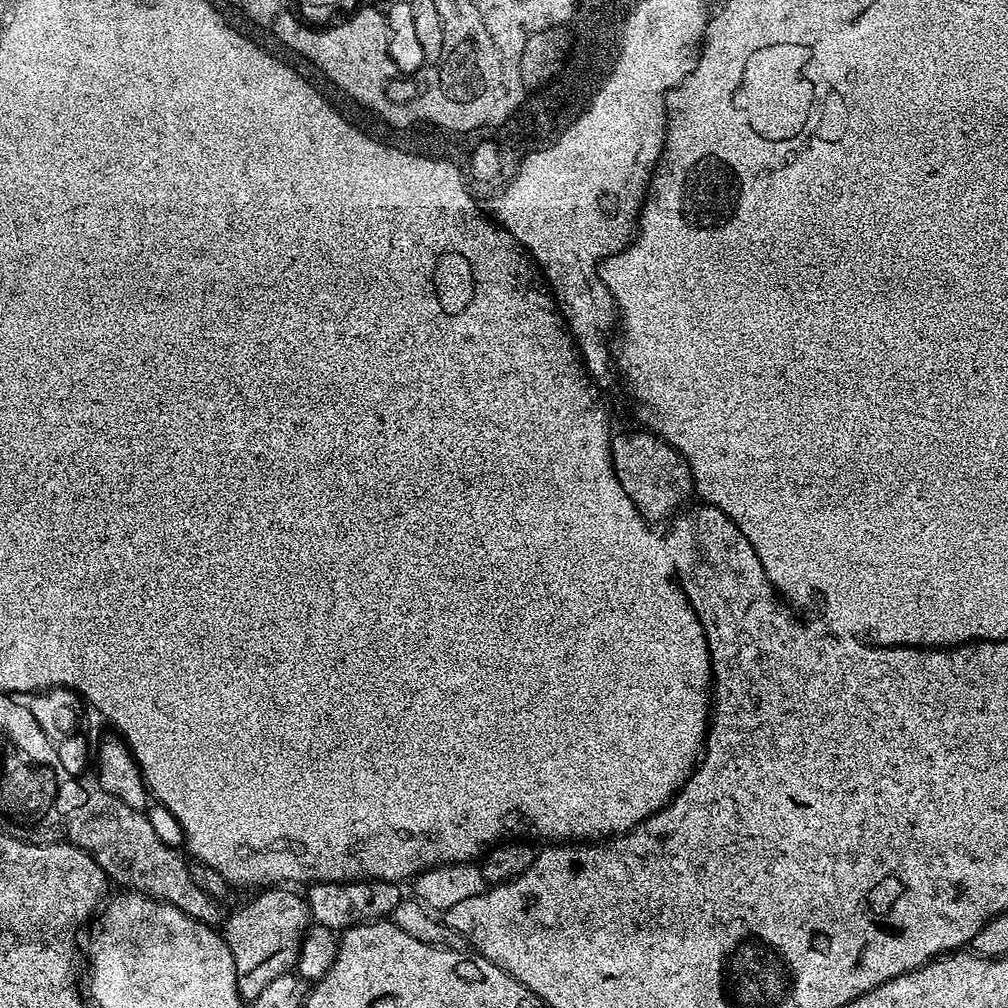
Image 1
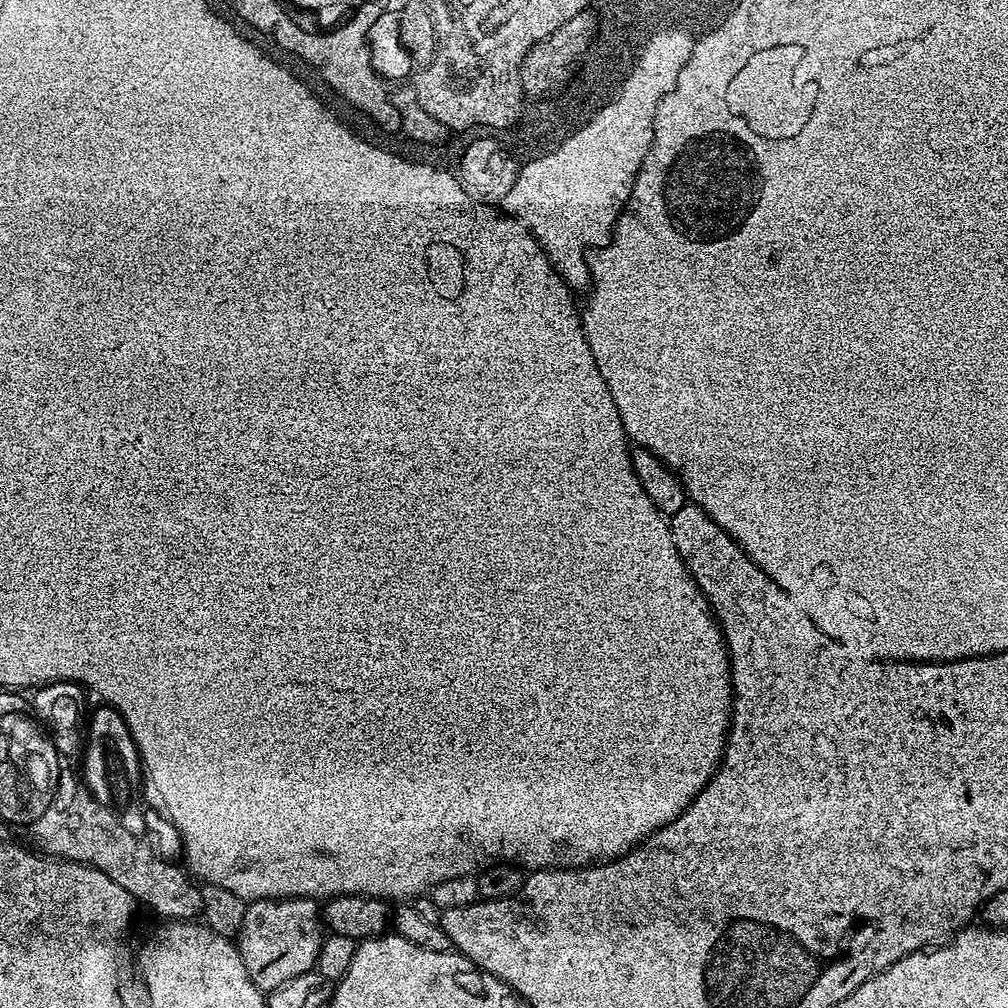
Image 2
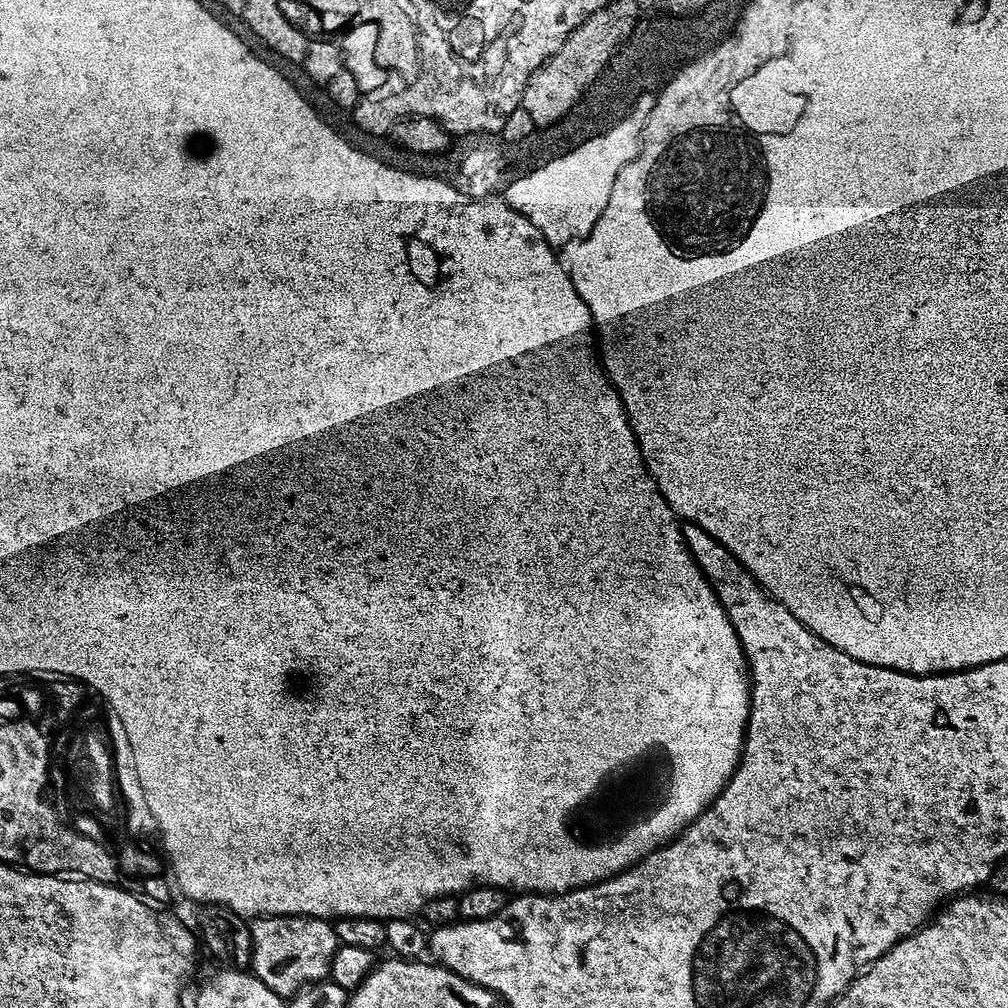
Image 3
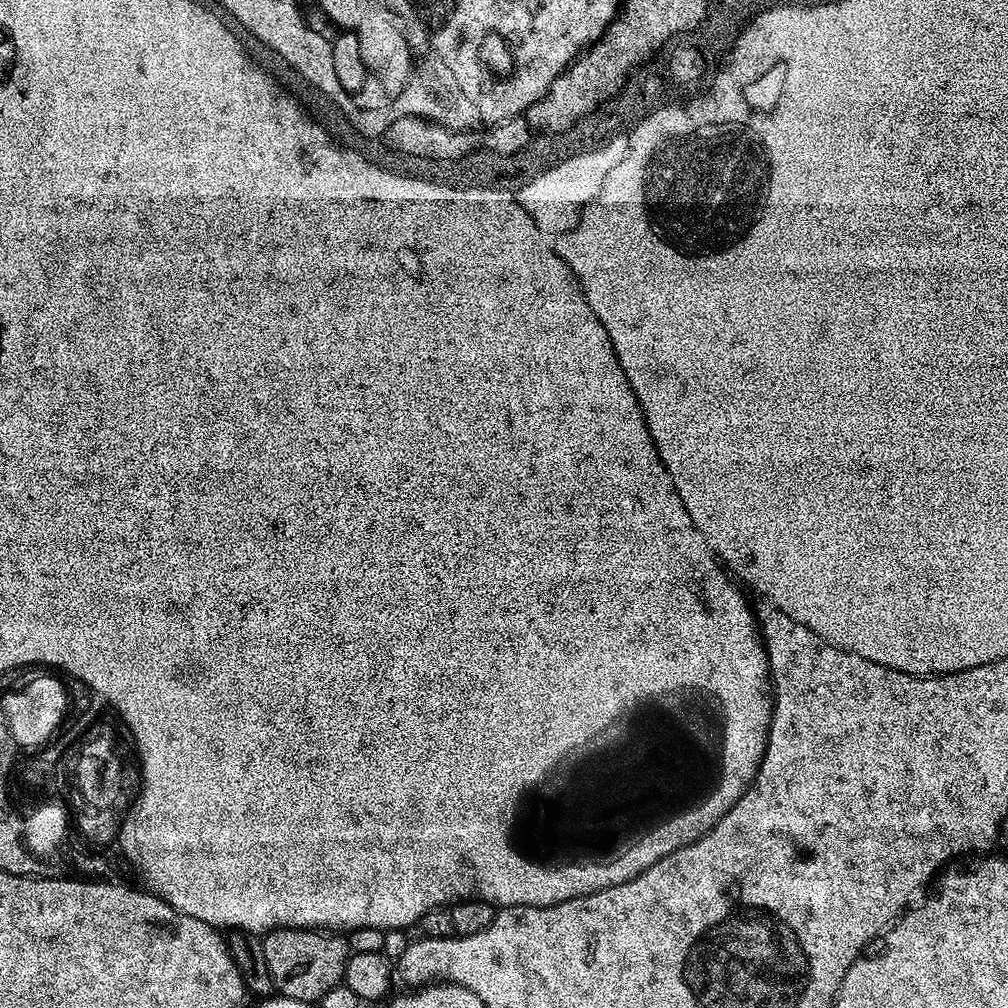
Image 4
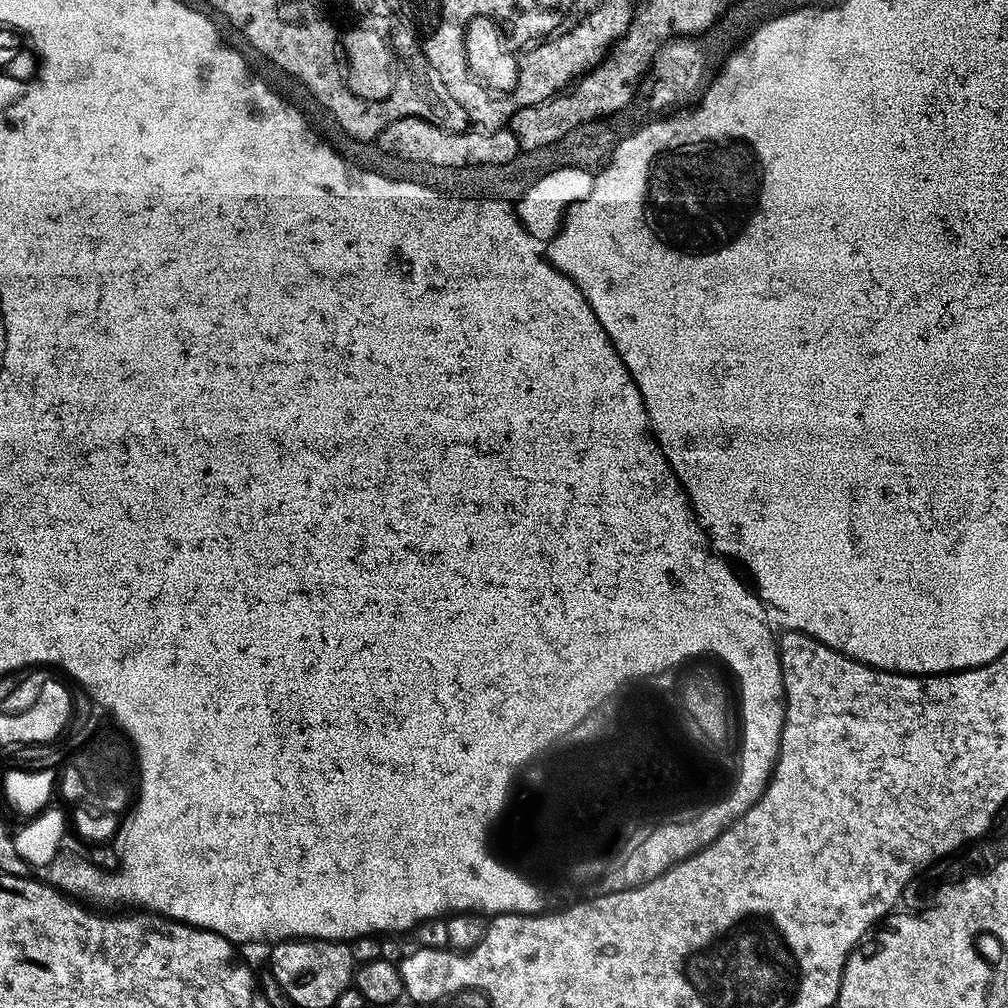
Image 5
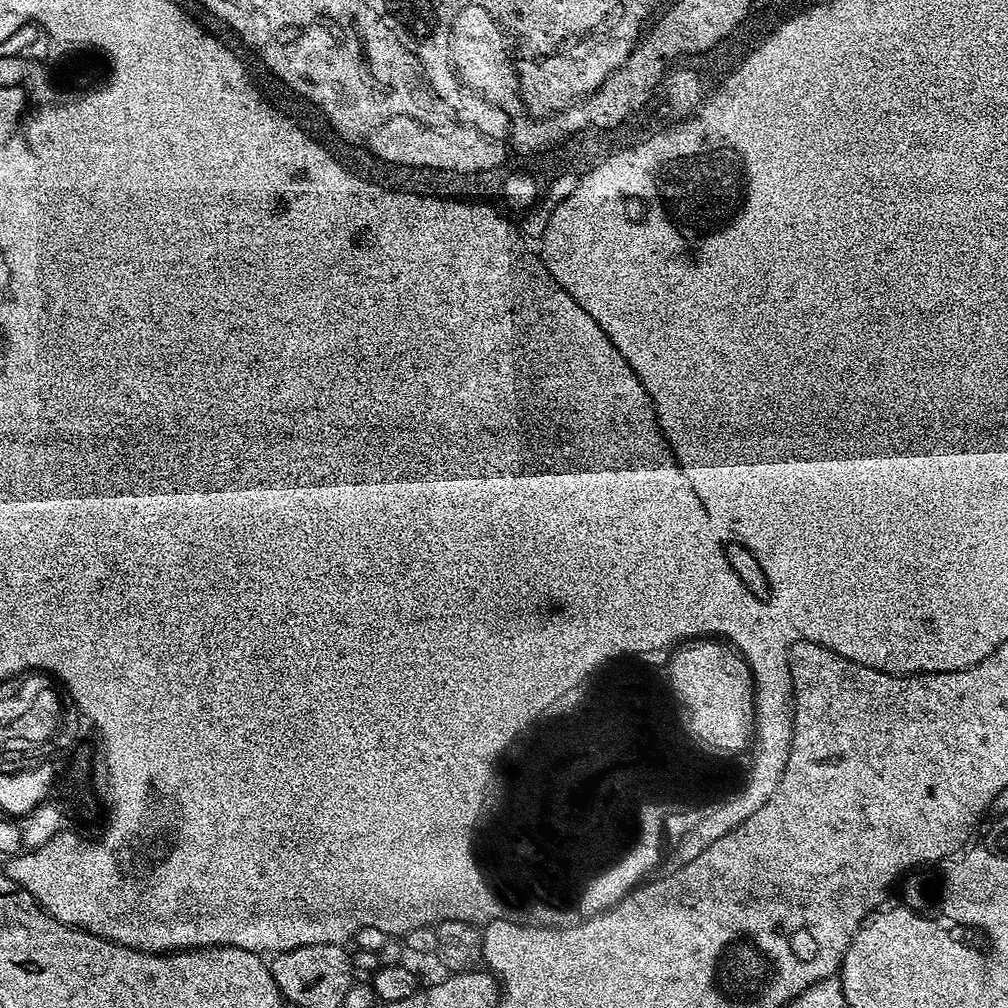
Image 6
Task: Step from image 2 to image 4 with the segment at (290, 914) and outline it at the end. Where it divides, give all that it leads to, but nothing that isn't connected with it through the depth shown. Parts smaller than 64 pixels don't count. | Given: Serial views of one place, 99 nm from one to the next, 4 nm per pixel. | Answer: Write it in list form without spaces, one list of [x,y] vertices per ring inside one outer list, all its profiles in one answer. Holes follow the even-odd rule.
[[[274,928],[263,937],[262,943],[268,967],[267,979],[276,983],[275,991],[279,995],[320,1002],[328,991],[343,981],[350,953],[347,939],[335,931]]]

